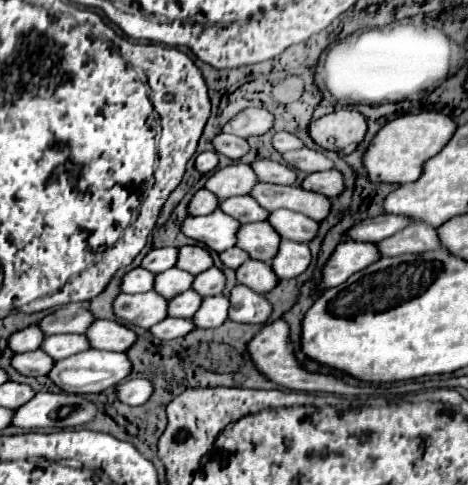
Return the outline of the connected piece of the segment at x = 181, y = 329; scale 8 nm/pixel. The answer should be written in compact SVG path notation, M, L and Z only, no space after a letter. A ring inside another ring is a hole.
M171 316L151 328L153 336L159 338L159 340L183 338L183 336L187 336L193 330L195 330L195 324L191 320L187 320L187 318L171 318Z

